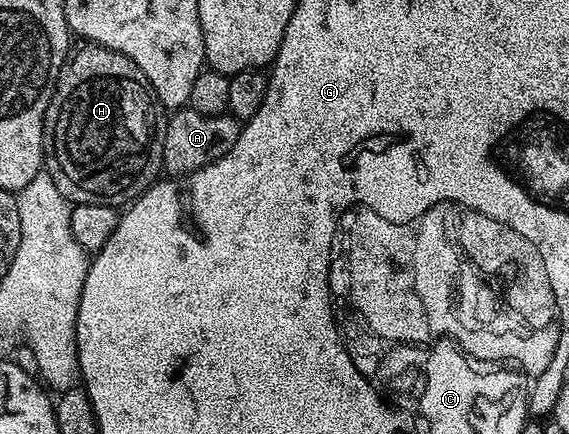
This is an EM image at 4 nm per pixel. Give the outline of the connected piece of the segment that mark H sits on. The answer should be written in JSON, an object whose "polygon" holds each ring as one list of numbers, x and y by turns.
{"polygon":[[80,44,77,50,75,47,62,64,60,75,56,81,56,91,52,94,48,111,44,113,44,166,47,174,54,180,54,184,58,184,58,192,62,192,62,196,72,204,106,204,117,208,139,198,162,174,164,143,160,114,162,115,162,107,156,101,156,94,152,91,152,86,146,80,146,76,142,76,142,68,138,68,138,64,134,64,134,60,122,56,122,52,114,52,105,46]]}

